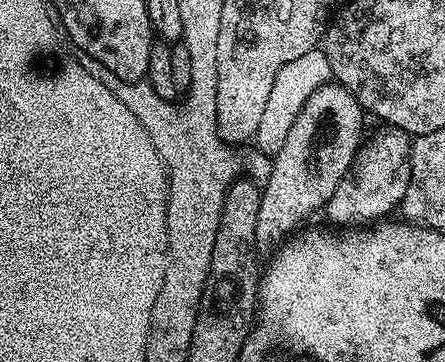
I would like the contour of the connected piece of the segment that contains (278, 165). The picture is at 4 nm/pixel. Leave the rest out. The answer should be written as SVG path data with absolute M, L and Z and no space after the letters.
M338 82L321 85L308 98L301 114L297 116L297 122L293 122L281 150L276 152L271 160L271 171L261 188L261 211L257 218L257 246L260 253L274 253L284 240L288 239L300 225L307 222L302 220L309 219L318 208L319 211L326 209L329 198L333 198L333 190L337 190L341 178L345 178L345 174L351 169L359 145L365 139L363 119L365 113L357 98L353 98L351 91Z

